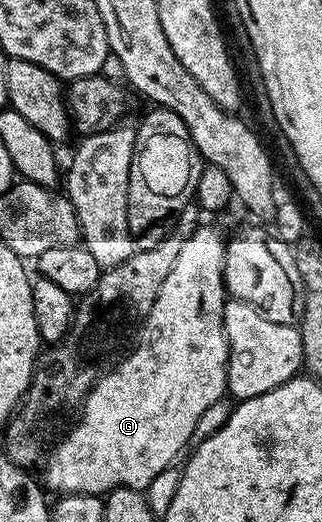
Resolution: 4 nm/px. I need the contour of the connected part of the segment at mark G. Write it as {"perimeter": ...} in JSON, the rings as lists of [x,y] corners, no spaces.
{"perimeter":[[[206,225],[199,226],[192,237],[184,241],[184,249],[180,249],[180,257],[176,257],[172,273],[168,273],[164,285],[160,285],[160,293],[140,328],[132,350],[95,383],[82,404],[76,422],[45,456],[44,483],[51,492],[58,491],[54,493],[59,496],[102,497],[115,487],[146,489],[162,471],[175,466],[174,458],[191,446],[193,429],[204,409],[223,402],[227,394],[226,362],[230,356],[224,333],[224,305],[228,292],[222,280],[226,244],[227,240],[222,239],[216,228]]]}

